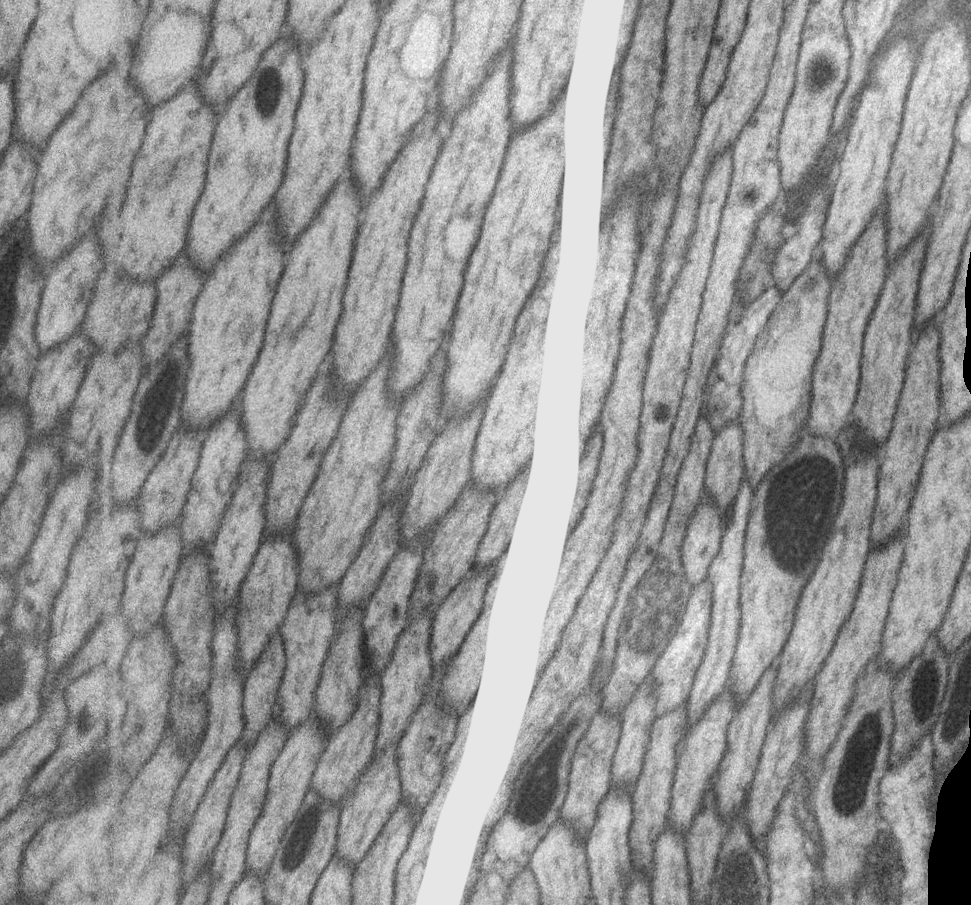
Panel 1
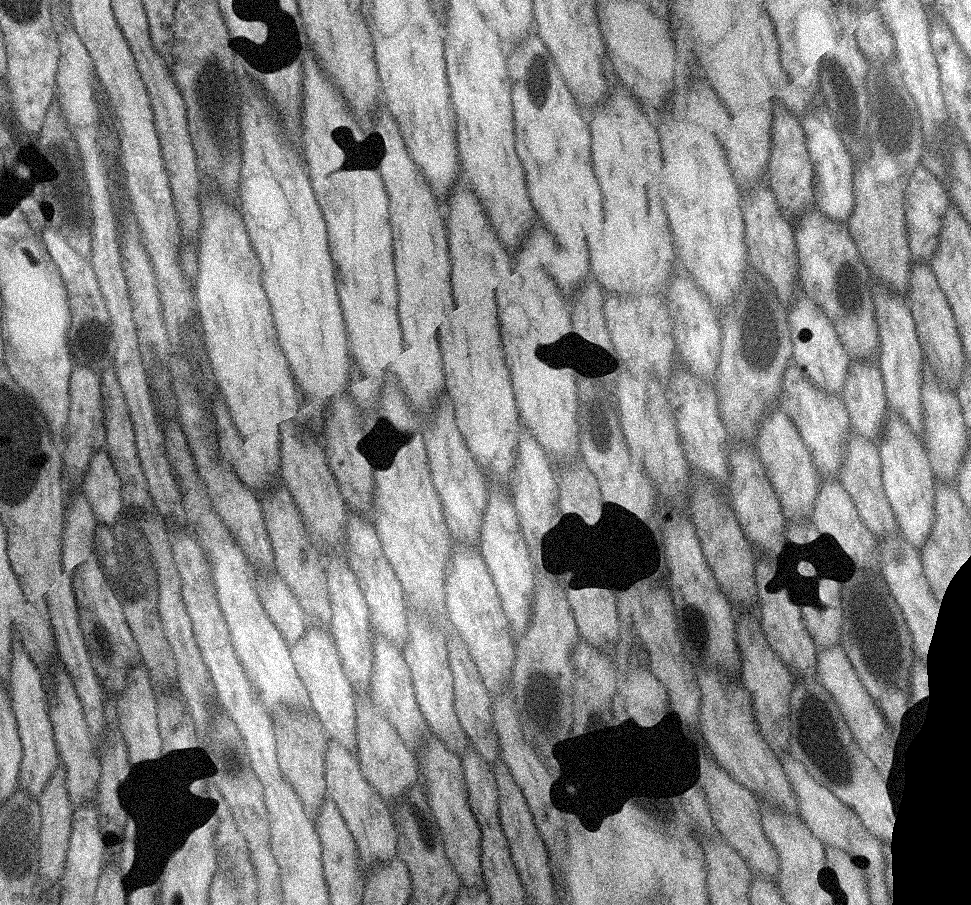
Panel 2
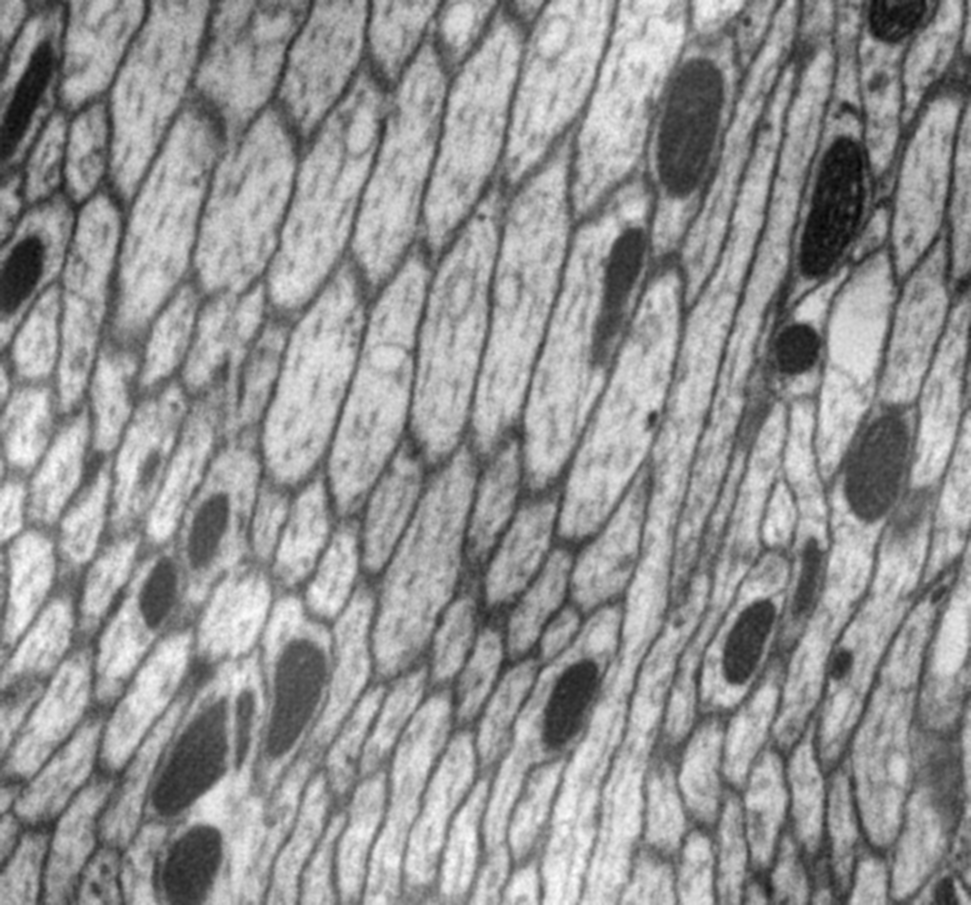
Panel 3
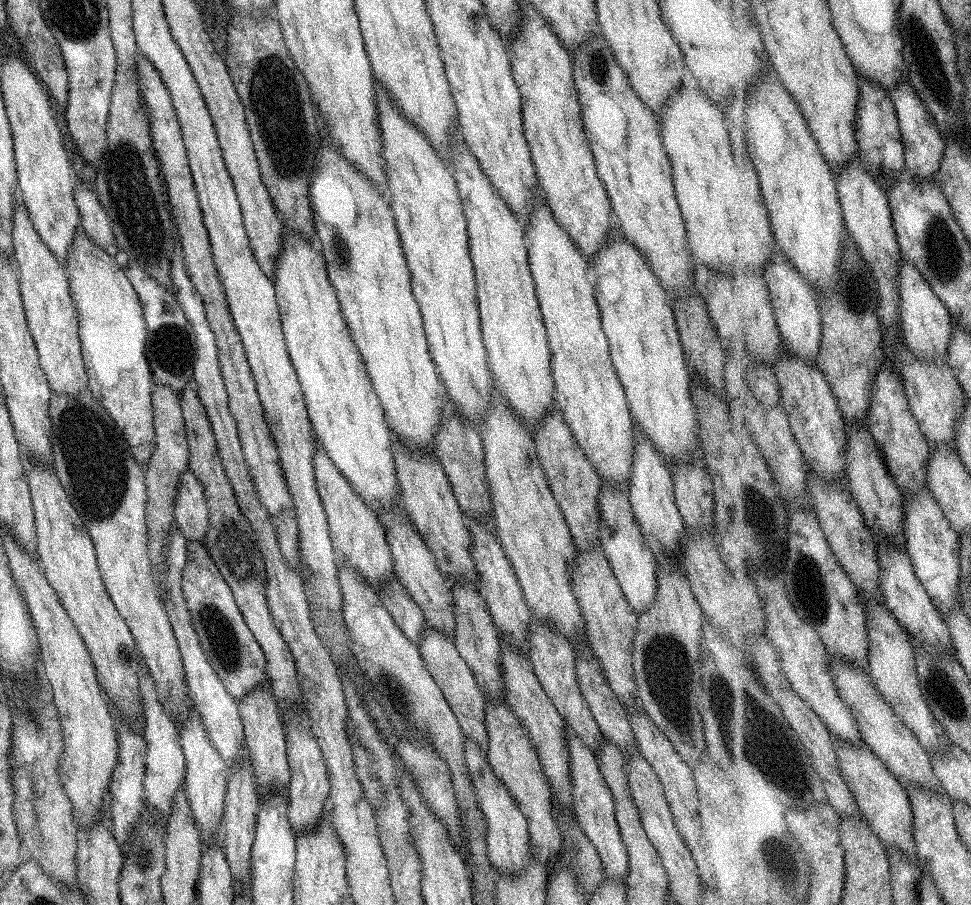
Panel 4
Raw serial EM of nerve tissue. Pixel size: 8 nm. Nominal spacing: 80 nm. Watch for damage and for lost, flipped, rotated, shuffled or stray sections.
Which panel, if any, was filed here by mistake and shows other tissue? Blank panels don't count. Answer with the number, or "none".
none

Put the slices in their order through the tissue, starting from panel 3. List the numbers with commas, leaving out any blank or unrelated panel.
3, 4, 2, 1

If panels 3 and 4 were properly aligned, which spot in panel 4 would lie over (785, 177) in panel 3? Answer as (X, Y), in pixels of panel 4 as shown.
(185, 177)

